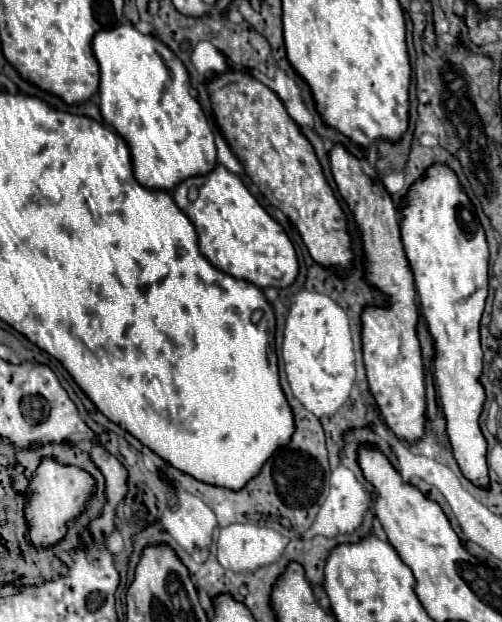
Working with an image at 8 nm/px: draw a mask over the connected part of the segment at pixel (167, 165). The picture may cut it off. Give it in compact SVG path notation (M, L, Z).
M132 24L116 26L112 30L96 32L92 40L92 50L100 64L100 114L104 122L126 140L132 154L134 176L142 186L172 192L174 186L186 180L188 176L200 176L216 166L214 134L198 100L190 94L188 70L178 68L174 78L164 58L156 52L156 36L142 34Z

